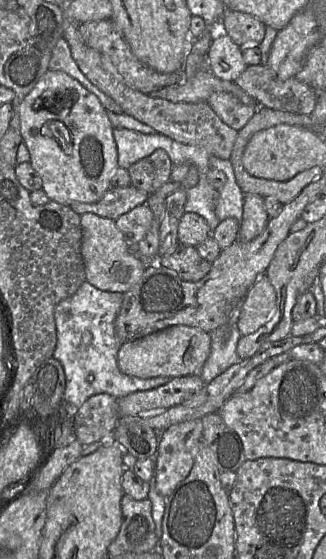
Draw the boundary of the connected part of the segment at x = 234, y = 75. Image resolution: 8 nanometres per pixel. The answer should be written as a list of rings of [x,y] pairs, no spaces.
[[[224,33],[214,38],[208,52],[208,64],[214,76],[230,82],[237,80],[247,68],[241,47]]]

